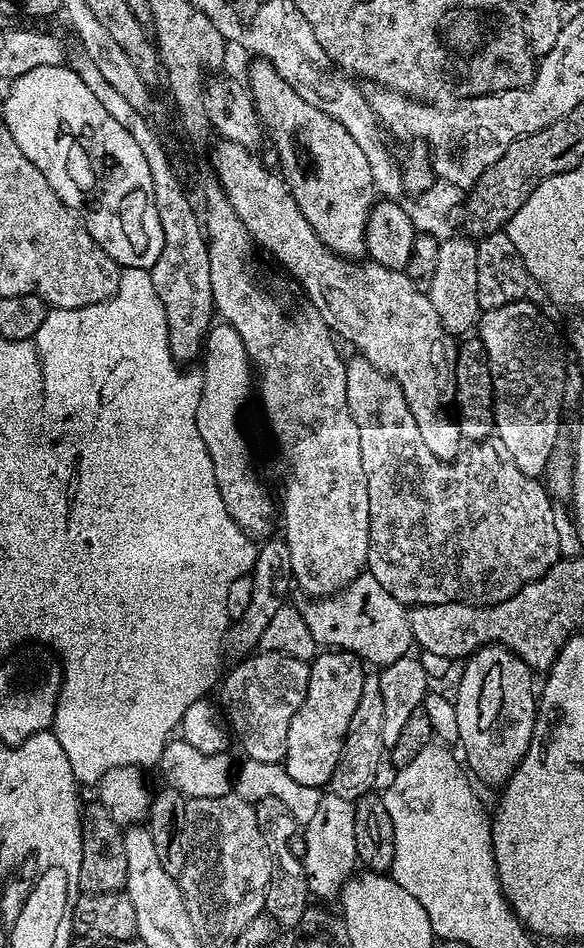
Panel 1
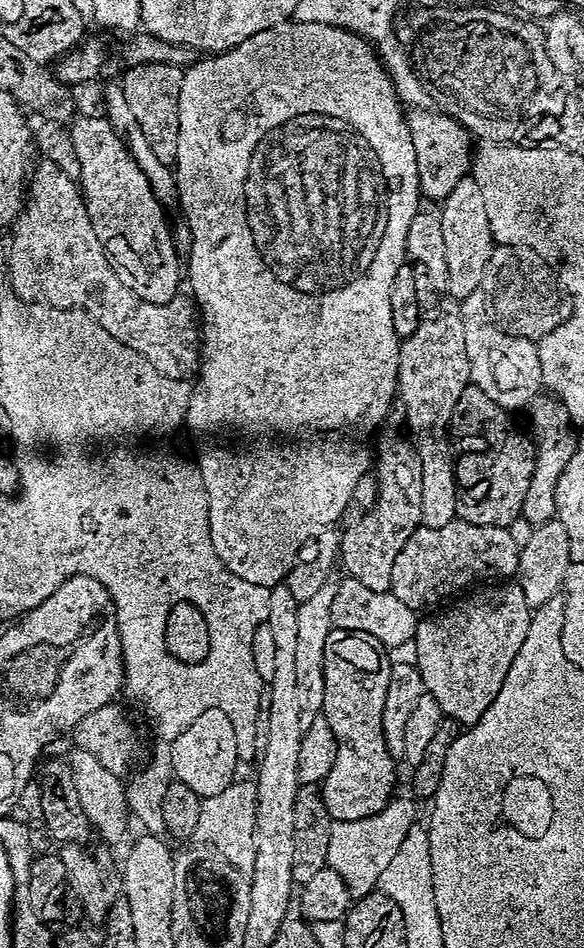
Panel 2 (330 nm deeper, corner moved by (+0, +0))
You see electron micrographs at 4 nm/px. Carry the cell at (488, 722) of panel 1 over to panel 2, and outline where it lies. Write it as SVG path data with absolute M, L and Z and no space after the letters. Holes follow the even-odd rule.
M496 582L491 586L481 587L481 592L473 591L473 596L465 595L464 604L456 604L445 612L436 612L432 620L423 621L422 667L420 673L427 685L426 692L445 709L449 717L454 718L461 726L476 724L486 710L490 710L490 702L498 698L498 690L502 690L502 682L510 671L510 662L522 650L522 642L526 642L526 630L530 630L530 618L534 609L526 602L526 594L522 594L519 582L512 588L503 588L503 583Z

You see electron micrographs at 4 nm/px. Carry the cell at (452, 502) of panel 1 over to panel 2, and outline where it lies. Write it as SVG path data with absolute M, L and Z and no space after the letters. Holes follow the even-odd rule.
M459 518L446 522L446 526L441 528L421 526L406 546L402 546L402 554L398 554L398 559L394 561L390 590L398 602L406 602L406 606L423 610L427 604L436 604L455 592L463 593L481 582L496 582L504 578L500 576L515 577L520 571L521 545L518 540L516 544L510 532L507 527L475 525Z

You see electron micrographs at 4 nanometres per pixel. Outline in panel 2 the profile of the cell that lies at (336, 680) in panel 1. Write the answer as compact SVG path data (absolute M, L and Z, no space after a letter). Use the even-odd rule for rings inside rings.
M333 628L330 638L326 638L326 698L322 715L326 722L330 722L330 730L334 730L338 754L334 758L334 766L330 766L330 774L326 774L322 781L319 794L333 821L370 818L370 814L378 814L378 810L386 807L394 796L392 787L396 784L398 760L390 754L382 734L382 708L386 706L386 686L390 686L393 665L388 651L378 638L374 638L374 634L365 632Z

